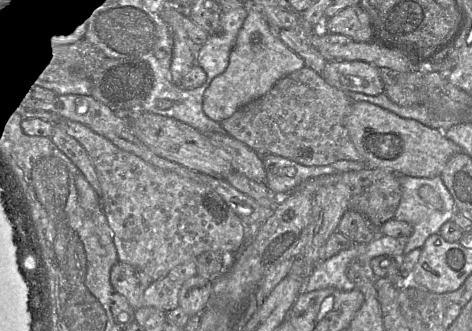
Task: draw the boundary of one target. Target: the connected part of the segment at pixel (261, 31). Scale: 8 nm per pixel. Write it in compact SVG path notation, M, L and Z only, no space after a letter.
M245 5L246 10L247 10L247 17L237 35L235 44L230 52L230 56L229 56L229 65L227 66L226 70L216 76L210 83L210 85L207 87L207 89L205 90L204 94L203 94L203 101L202 101L202 109L204 111L204 113L212 120L217 121L217 122L221 122L227 118L229 118L230 116L232 116L238 109L240 109L241 107L247 105L248 103L256 100L257 98L260 98L261 96L263 96L264 94L266 94L280 79L282 79L283 77L296 72L302 68L305 67L305 62L304 60L299 57L297 54L295 54L291 49L289 49L270 29L269 25L267 24L267 22L265 21L265 19L263 18L263 16L261 15L261 13L259 11L257 11L252 5Z

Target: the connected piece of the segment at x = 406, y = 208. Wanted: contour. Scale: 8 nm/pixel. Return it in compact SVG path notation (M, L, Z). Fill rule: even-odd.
M441 174L435 177L412 177L407 175L398 175L398 181L401 186L402 196L400 203L394 215L394 219L408 222L413 227L413 232L408 238L408 242L404 248L404 254L409 254L416 248L422 248L428 237L440 232L441 227L448 221L453 220L456 213L456 205L454 199L447 189ZM422 186L430 186L440 196L443 202L443 209L439 210L429 205L419 195L419 189Z

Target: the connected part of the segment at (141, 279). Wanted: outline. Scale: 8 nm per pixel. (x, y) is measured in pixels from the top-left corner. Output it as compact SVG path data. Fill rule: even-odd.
M118 261L111 269L110 282L114 292L124 296L130 306L137 310L144 306L144 291L152 280L132 265Z

